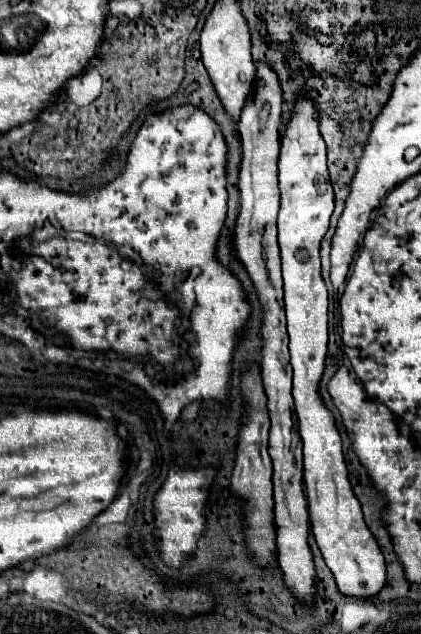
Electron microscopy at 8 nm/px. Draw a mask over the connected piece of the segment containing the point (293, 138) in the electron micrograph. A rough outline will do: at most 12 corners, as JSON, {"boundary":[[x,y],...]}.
{"boundary":[[311,96],[281,132],[277,218],[315,542],[343,596],[385,586],[331,412],[319,242],[333,214]]}

